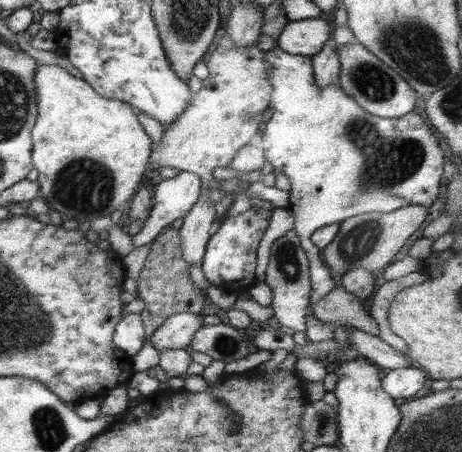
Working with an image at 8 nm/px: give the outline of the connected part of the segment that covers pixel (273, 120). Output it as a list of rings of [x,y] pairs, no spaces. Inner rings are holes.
[[[276,44],[265,53],[264,60],[270,65],[267,79],[272,92],[269,113],[257,144],[265,161],[273,167],[273,173],[285,174],[290,181],[287,210],[294,217],[292,230],[300,239],[300,246],[308,259],[310,301],[313,303],[325,297],[338,284],[319,257],[318,247],[311,243],[313,231],[331,223],[340,224],[344,219],[360,213],[387,213],[406,205],[428,208],[439,195],[444,153],[439,148],[433,129],[414,112],[397,119],[375,117],[361,109],[336,83],[319,89],[312,76],[310,57],[285,53]]]

